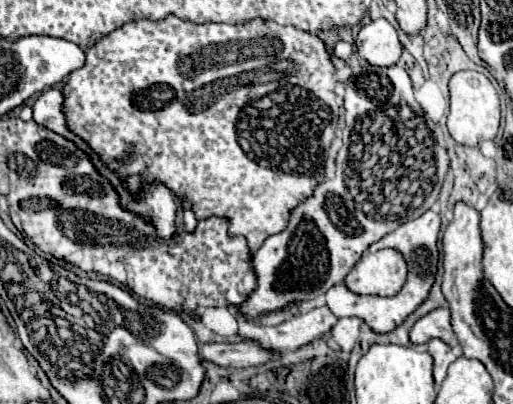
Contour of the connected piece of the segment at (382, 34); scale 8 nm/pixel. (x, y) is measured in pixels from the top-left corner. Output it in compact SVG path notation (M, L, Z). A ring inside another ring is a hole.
M378 18L360 28L356 50L372 66L394 66L400 60L402 44L394 26L386 18Z

